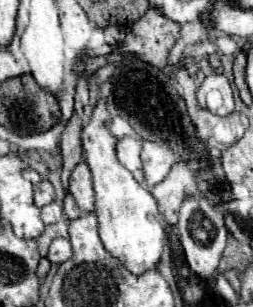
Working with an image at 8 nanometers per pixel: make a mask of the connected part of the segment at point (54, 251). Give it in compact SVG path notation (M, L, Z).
M54 239L48 251L50 263L64 263L72 257L72 245L68 239Z

